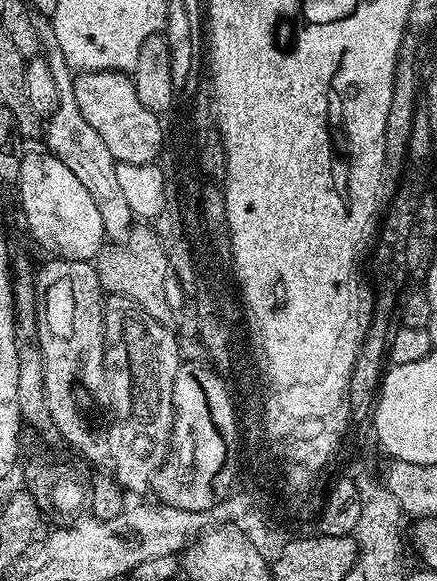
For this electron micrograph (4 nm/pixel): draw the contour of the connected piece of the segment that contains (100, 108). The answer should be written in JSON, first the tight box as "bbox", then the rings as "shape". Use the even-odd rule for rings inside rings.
{"bbox":[73,70,164,166],"shape":[[[120,70],[81,72],[73,79],[73,91],[79,112],[83,112],[83,120],[99,132],[99,140],[107,144],[111,156],[118,162],[147,166],[160,155],[164,144],[162,119],[139,104],[139,96],[128,73]]]}

